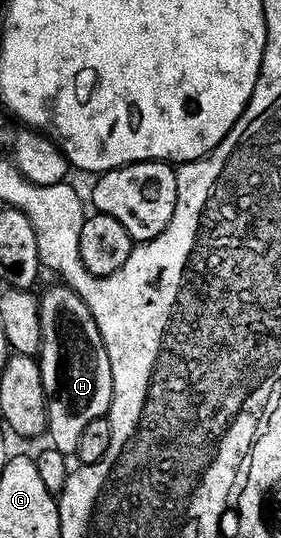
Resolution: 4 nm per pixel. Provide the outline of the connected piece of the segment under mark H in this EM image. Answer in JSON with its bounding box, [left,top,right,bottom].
[38,285,112,457]

